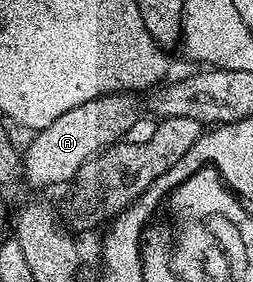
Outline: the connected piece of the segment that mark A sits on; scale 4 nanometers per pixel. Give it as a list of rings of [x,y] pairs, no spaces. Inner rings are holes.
[[[127,92],[100,96],[91,102],[83,102],[83,106],[67,110],[63,118],[55,118],[51,126],[40,129],[34,135],[37,137],[23,148],[23,176],[27,184],[29,182],[33,188],[45,188],[48,184],[72,181],[88,160],[111,145],[124,141],[127,130],[135,126],[138,116],[143,112],[135,97],[136,95]]]

